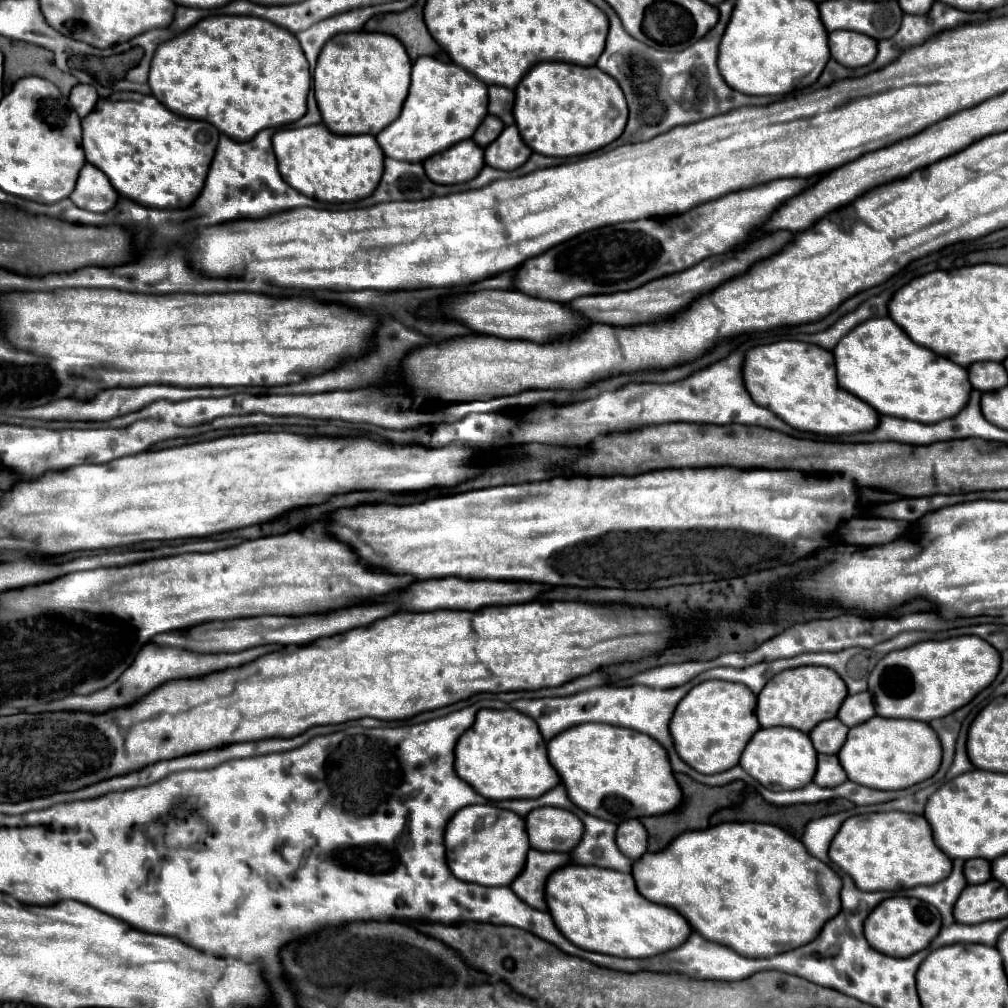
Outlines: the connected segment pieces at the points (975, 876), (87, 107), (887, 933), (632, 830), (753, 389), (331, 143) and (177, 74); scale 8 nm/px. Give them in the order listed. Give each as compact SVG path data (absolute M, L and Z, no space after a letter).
M969 859L969 861L965 861L965 877L967 877L969 885L989 881L991 879L989 865L991 863L985 861L985 859Z
M75 85L73 89L71 89L71 95L69 95L69 103L73 105L73 109L75 109L75 113L83 119L83 117L87 117L91 111L93 111L93 105L97 103L97 99L99 99L99 95L97 95L97 91L95 91L95 87L93 85Z
M891 897L879 903L871 915L865 919L865 937L869 945L891 957L911 957L913 953L927 949L929 943L941 931L941 913L925 901L911 897Z
M639 819L623 821L617 829L617 845L621 853L631 861L637 861L647 853L647 841L649 841L649 833Z
M777 341L753 347L745 355L743 381L757 405L771 409L787 425L801 431L839 437L871 431L879 425L879 413L871 405L837 385L833 355L819 345Z
M311 125L301 129L285 129L273 135L273 151L279 173L287 185L305 197L323 203L347 203L369 197L381 175L383 159L381 147L373 135L335 135L325 125Z
M213 15L201 19L193 29L159 45L151 61L149 87L157 101L181 117L203 119L221 133L247 141L261 129L281 127L307 113L307 93L311 75L297 37L265 19L245 15Z

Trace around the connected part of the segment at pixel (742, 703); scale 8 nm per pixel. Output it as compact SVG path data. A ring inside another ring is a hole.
M703 681L695 685L675 709L671 719L671 737L681 759L695 771L713 775L723 773L739 765L741 749L749 743L749 737L761 729L755 715L757 697L749 687L729 681Z

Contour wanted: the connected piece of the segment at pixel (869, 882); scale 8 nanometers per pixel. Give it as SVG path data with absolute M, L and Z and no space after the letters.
M901 811L849 817L835 835L829 857L853 877L861 891L899 891L917 885L933 885L933 881L947 877L953 867L951 859L937 849L925 817Z

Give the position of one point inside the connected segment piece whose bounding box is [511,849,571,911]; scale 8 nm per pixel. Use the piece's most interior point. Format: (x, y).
(530, 886)

